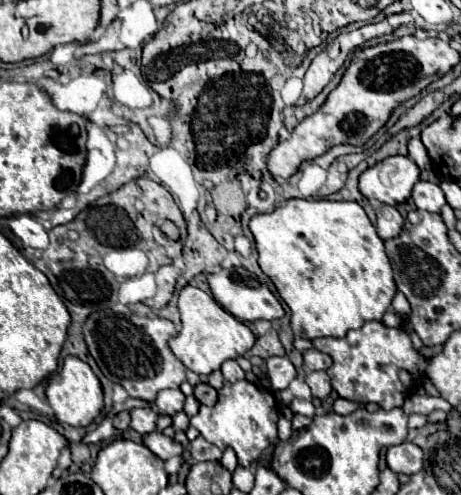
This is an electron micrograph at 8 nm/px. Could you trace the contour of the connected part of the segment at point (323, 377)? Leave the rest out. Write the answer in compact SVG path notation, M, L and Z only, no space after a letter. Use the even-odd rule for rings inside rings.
M310 371L306 375L306 383L312 389L312 395L318 397L318 399L326 399L330 395L330 391L332 391L330 377L328 377L326 371Z

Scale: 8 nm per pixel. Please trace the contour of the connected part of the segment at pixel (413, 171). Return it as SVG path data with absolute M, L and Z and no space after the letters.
M394 155L394 157L386 157L384 161L376 163L374 167L366 169L360 175L360 191L368 199L376 199L376 201L388 203L388 205L400 205L400 203L404 203L410 197L412 187L418 181L420 181L420 167L410 157Z

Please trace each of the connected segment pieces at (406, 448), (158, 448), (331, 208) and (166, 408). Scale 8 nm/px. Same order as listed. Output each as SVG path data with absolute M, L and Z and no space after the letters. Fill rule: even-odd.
M410 441L388 447L386 463L396 475L398 473L414 475L414 473L418 473L422 469L422 449L418 445L414 445L414 443L410 443Z
M158 431L144 435L144 445L146 445L152 453L156 453L160 459L164 459L164 461L168 461L168 459L174 457L174 455L182 455L182 451L184 451L184 447L182 447L176 439L166 437L166 435L158 433Z
M288 199L284 207L278 207L272 213L264 213L264 215L254 215L250 221L250 231L254 235L256 241L256 249L258 249L258 265L260 269L270 277L270 281L274 283L278 295L282 297L282 301L290 307L292 317L290 317L290 325L296 337L304 337L304 339L316 339L316 337L344 337L350 329L360 329L366 321L380 321L382 315L392 307L392 299L396 295L396 283L392 277L392 265L390 259L384 251L384 243L376 233L376 227L370 223L366 211L354 203L354 201L328 201L328 199Z
M164 389L158 393L158 401L154 401L156 411L158 413L168 413L168 415L176 415L178 411L182 411L184 407L184 395L180 389ZM160 405L160 409L158 409Z

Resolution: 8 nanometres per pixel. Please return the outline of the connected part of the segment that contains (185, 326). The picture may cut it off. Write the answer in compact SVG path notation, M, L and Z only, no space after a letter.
M186 285L180 291L178 309L180 309L180 317L182 317L182 329L176 337L170 339L170 349L194 373L210 375L212 371L218 371L224 361L238 359L256 341L254 333L242 321L238 321L228 311L224 311L214 301L212 295L208 295L206 291L202 291L198 287Z

